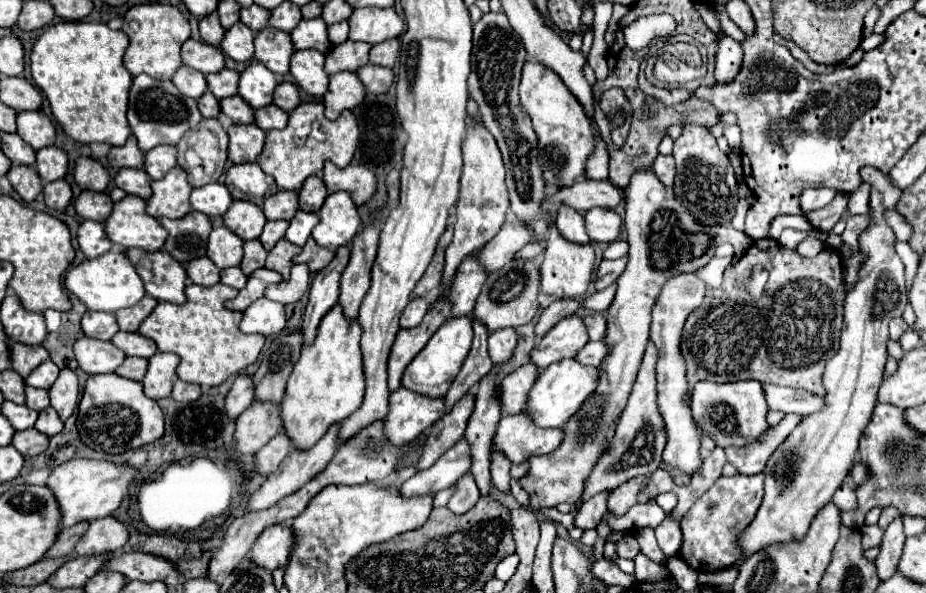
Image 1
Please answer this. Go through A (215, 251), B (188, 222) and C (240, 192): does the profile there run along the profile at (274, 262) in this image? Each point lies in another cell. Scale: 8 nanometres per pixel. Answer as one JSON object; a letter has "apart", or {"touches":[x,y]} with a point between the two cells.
{"A":"apart","B":"apart","C":"apart"}

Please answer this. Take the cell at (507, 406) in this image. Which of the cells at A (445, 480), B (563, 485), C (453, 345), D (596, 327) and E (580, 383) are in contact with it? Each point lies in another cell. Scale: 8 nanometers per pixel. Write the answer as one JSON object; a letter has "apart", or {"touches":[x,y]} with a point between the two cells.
{"A":"apart","B":"apart","C":"apart","D":"apart","E":{"touches":[529,391]}}

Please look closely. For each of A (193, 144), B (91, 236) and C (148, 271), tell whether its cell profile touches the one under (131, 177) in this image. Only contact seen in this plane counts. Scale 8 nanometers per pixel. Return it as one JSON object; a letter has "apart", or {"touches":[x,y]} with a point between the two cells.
{"A":"apart","B":"apart","C":"apart"}

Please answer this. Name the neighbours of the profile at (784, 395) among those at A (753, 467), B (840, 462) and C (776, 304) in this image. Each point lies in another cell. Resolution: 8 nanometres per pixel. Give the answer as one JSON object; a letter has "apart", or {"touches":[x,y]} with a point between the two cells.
{"A":{"touches":[794,413]},"B":{"touches":[817,411]},"C":{"touches":[795,387]}}

